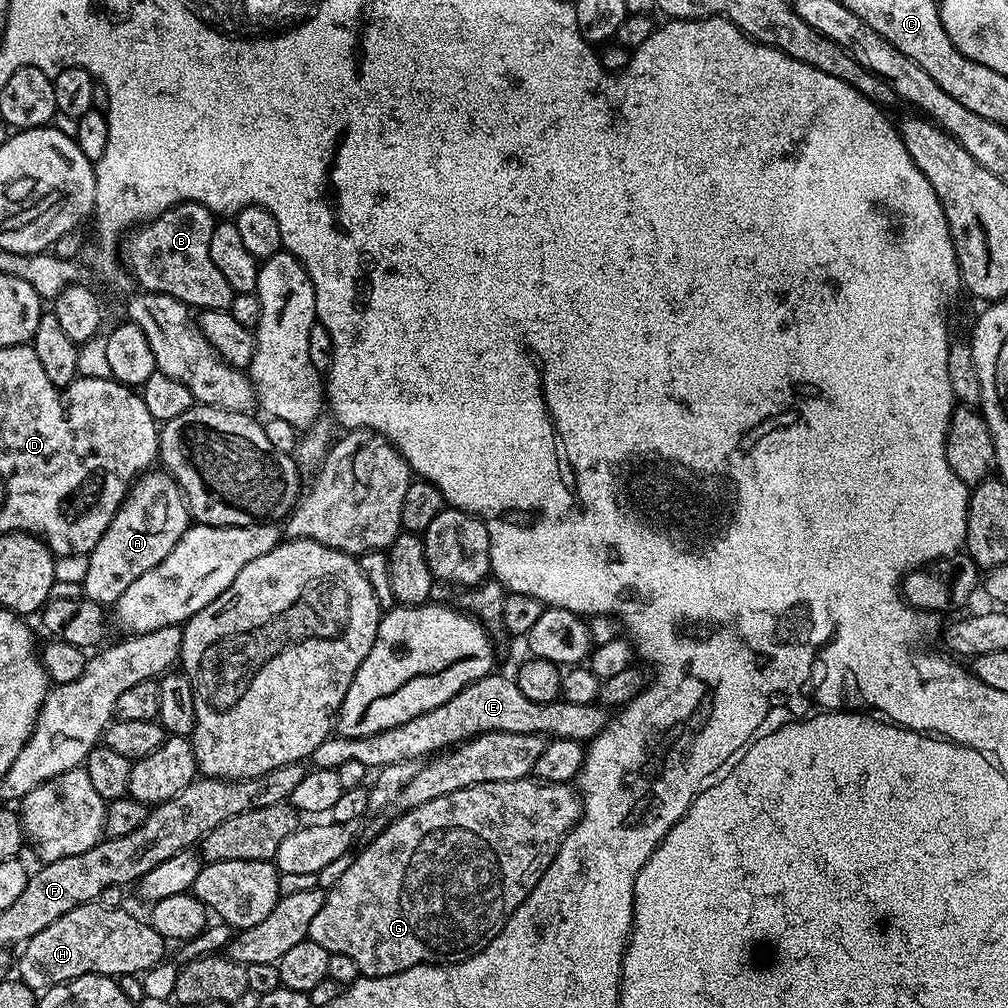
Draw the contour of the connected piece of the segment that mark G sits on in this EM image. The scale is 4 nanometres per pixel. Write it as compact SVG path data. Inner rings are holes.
M525 778L506 782L482 782L454 794L442 794L434 802L426 802L417 808L409 808L399 813L400 817L389 828L384 828L360 853L355 853L350 862L350 870L333 888L327 889L322 910L310 922L308 939L318 942L322 950L330 954L346 954L358 965L361 976L389 976L402 970L410 970L419 964L457 964L478 954L506 926L514 910L538 886L544 871L551 866L566 834L580 821L584 812L584 801L572 784L546 784L543 780Z

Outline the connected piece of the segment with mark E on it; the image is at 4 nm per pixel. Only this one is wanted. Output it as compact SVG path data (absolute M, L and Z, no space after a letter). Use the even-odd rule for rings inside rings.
M489 674L466 686L454 698L418 718L410 718L402 726L382 730L362 738L350 738L333 734L314 750L311 763L317 768L339 768L346 762L362 762L369 770L379 770L391 764L406 764L423 761L443 750L459 746L482 732L509 732L510 734L538 734L545 738L561 740L570 738L581 742L591 742L610 719L609 709L599 703L578 706L562 698L549 704L530 702L522 690L518 690L515 679Z

